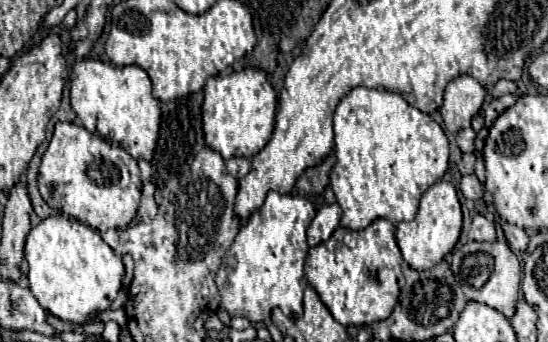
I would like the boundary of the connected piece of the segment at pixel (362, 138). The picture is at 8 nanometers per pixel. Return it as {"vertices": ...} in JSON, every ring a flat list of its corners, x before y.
{"vertices":[[354,88,344,96,334,114,334,142,336,142,336,166,330,172,330,188,342,208,340,226,350,230,362,230,376,218,390,222,412,220,418,210,420,196,426,188,442,180,448,170,448,138,440,124,428,114,410,106,400,94,388,90]]}

